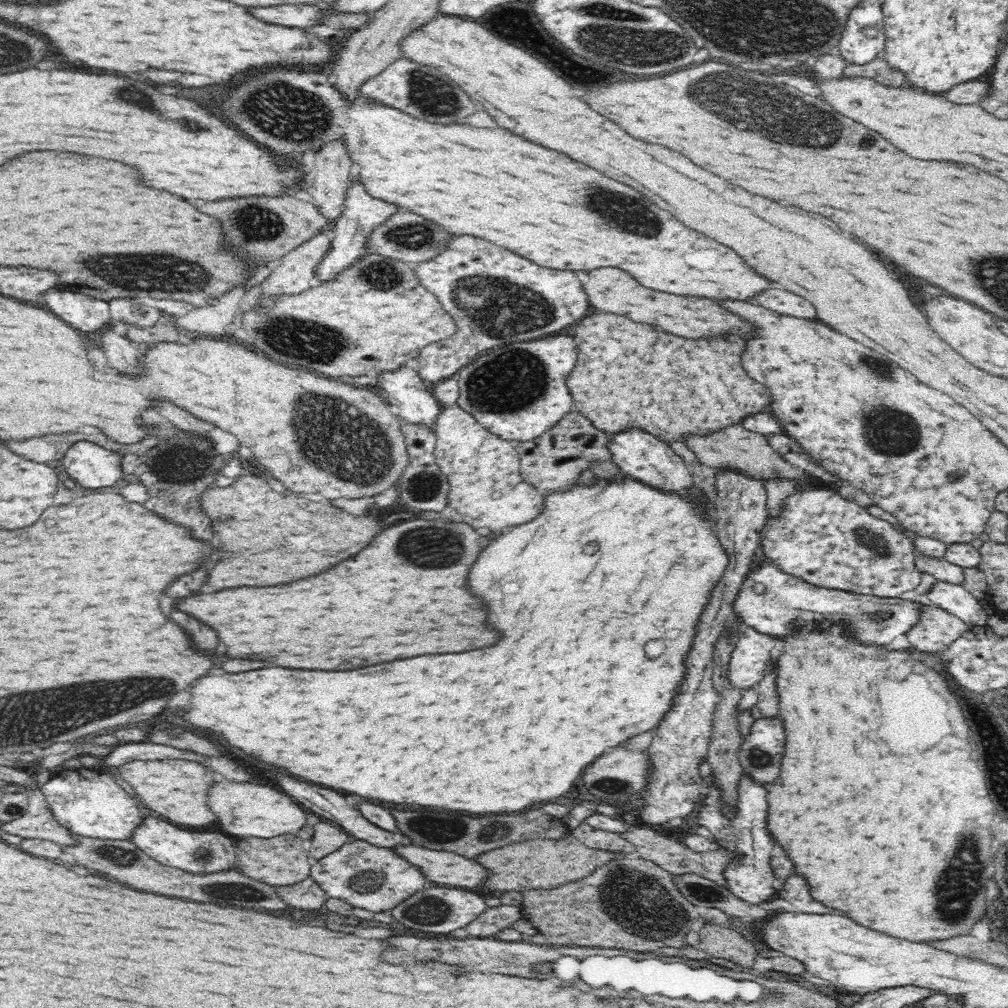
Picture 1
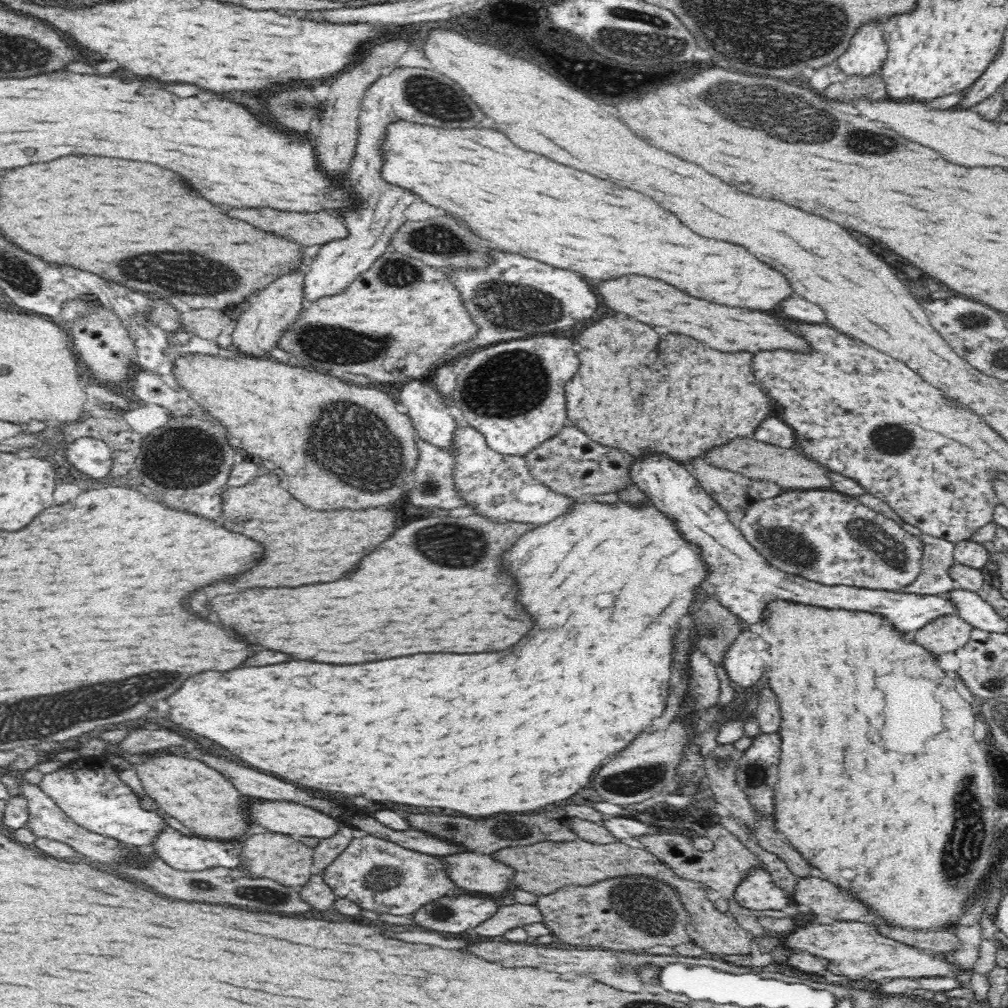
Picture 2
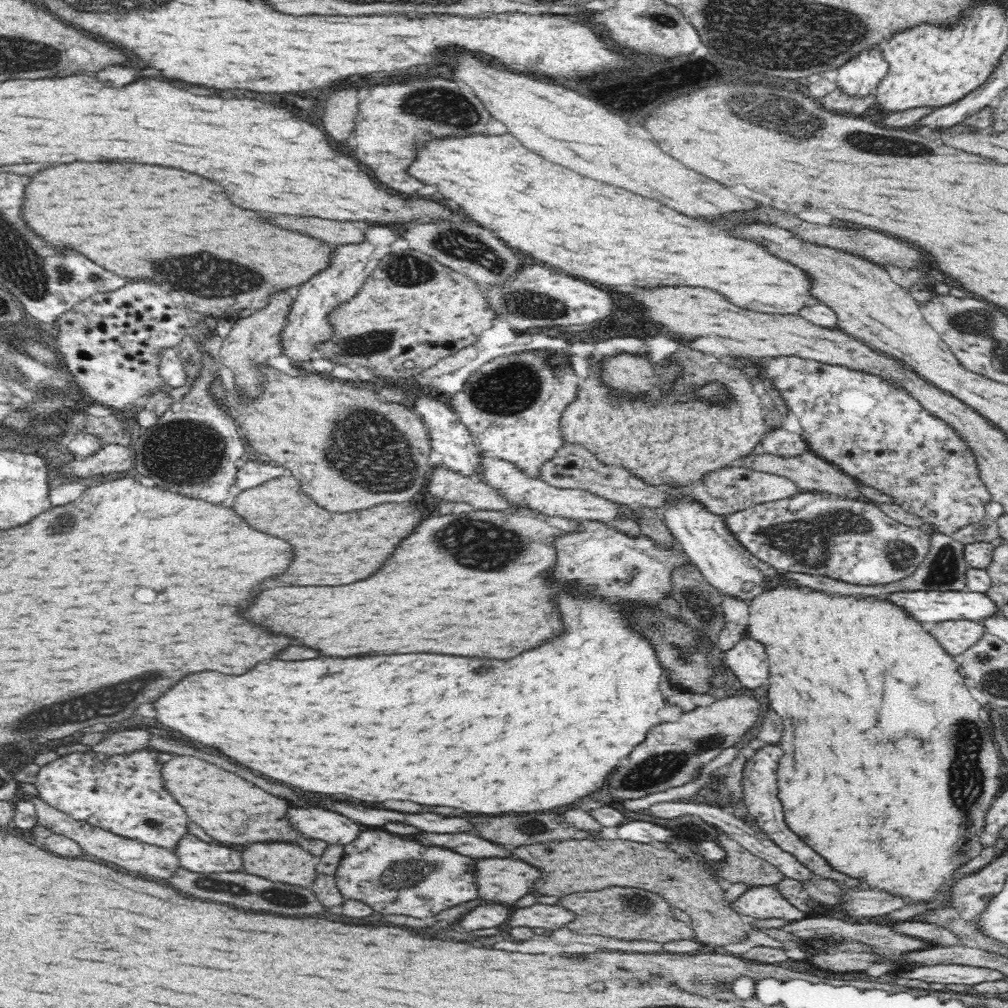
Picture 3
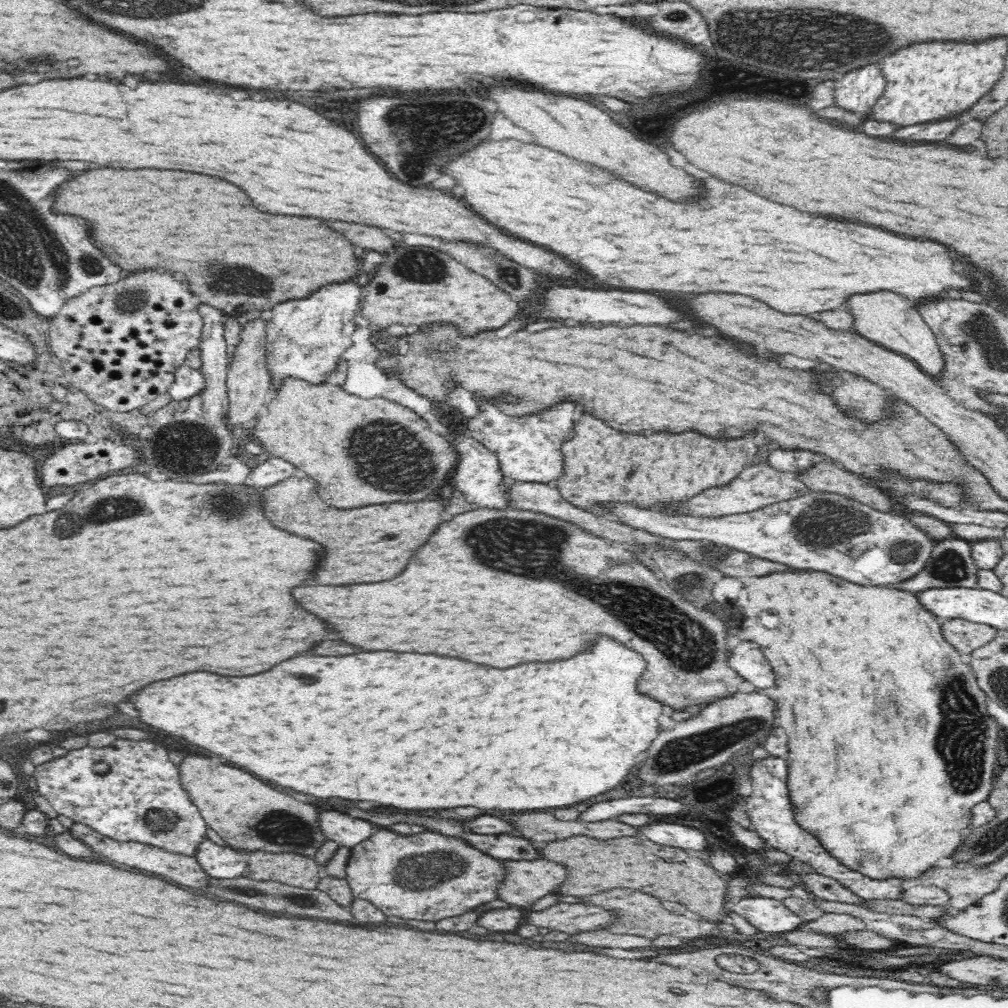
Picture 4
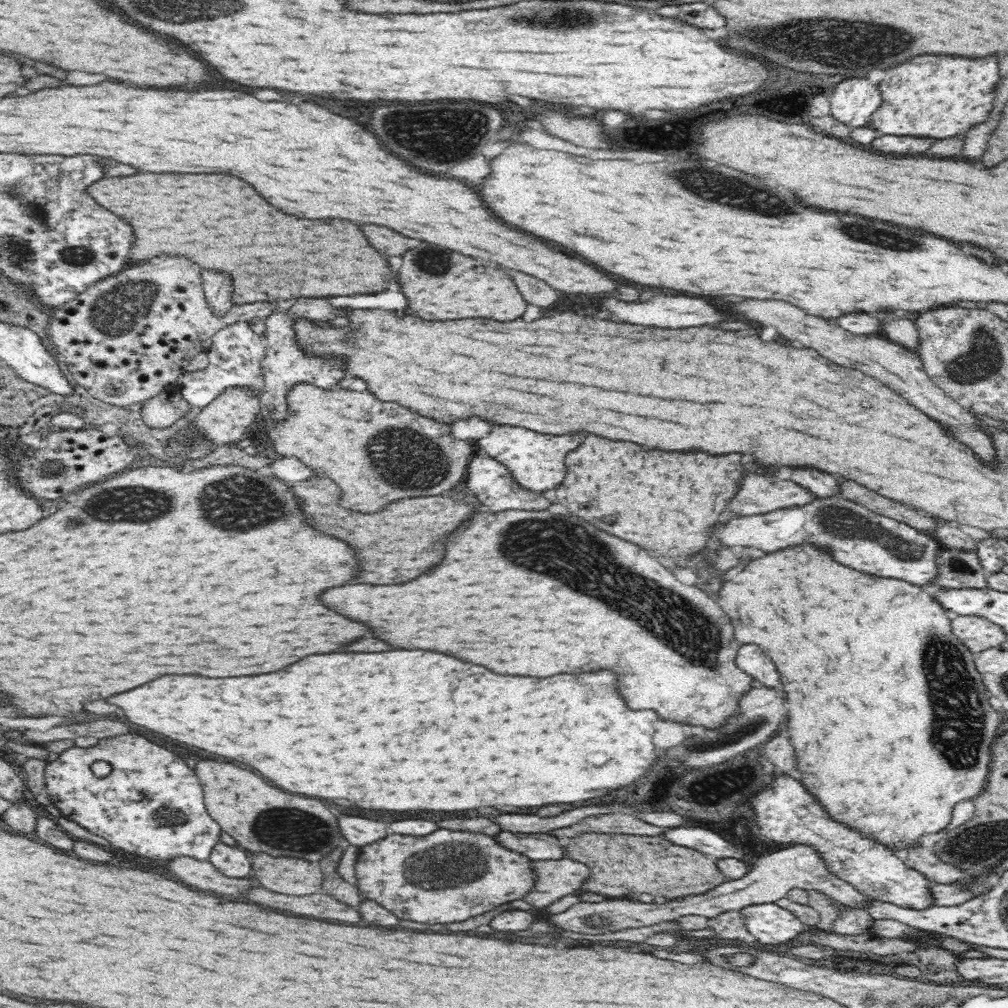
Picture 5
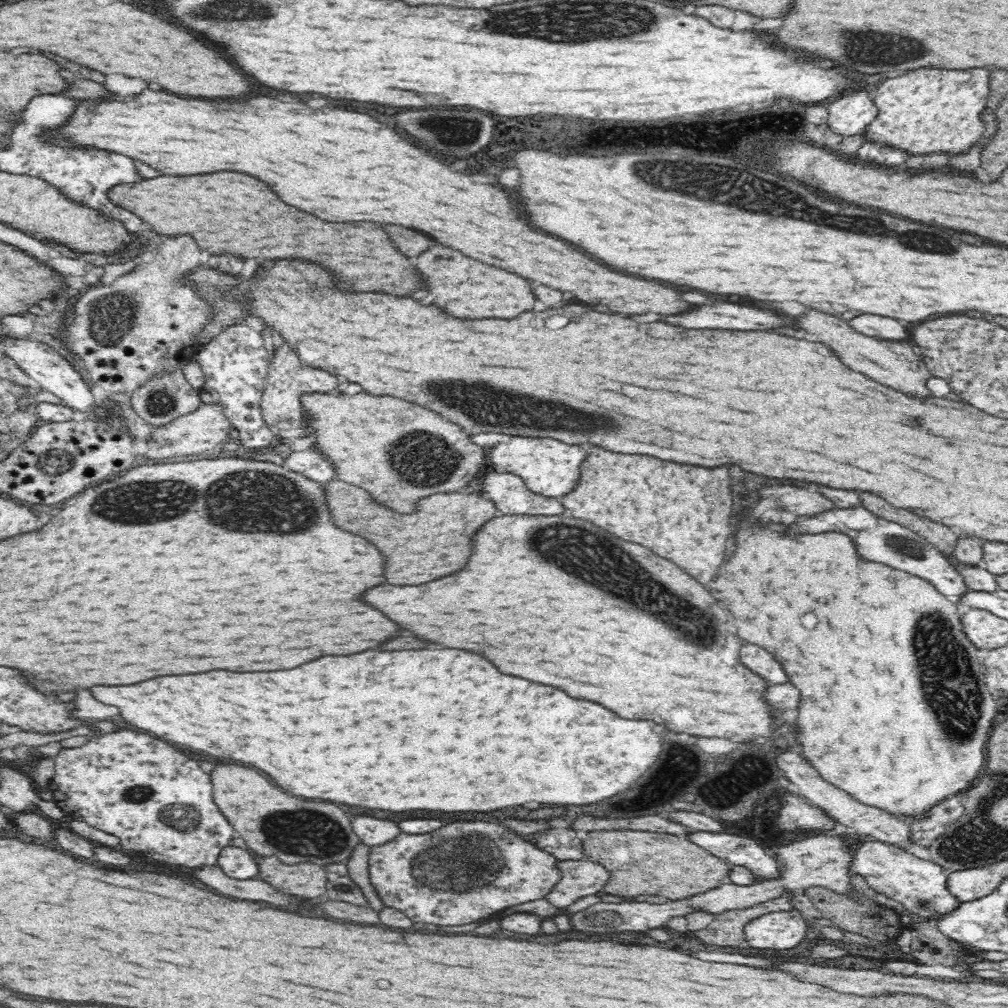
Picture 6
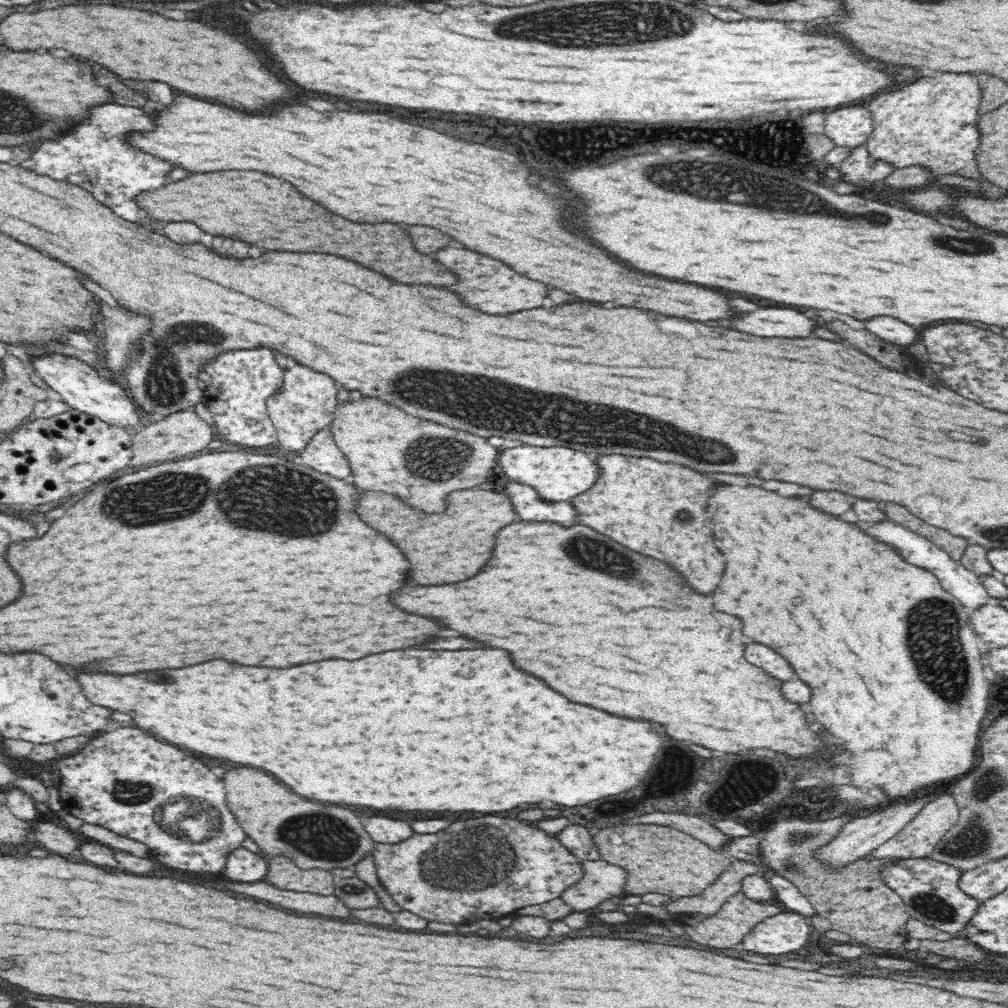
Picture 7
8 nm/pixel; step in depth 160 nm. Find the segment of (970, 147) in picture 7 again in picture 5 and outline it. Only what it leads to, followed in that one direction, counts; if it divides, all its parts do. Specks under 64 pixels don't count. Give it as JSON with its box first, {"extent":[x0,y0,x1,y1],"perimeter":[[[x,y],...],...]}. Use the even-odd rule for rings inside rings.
{"extent":[869,54,1000,138],"perimeter":[[[922,54],[910,58],[904,64],[890,66],[879,83],[882,104],[872,113],[869,126],[880,134],[896,136],[926,136],[928,138],[950,138],[965,133],[978,122],[984,122],[992,110],[995,88],[1000,80],[1000,58],[984,56],[984,58],[964,58],[953,54]]]}

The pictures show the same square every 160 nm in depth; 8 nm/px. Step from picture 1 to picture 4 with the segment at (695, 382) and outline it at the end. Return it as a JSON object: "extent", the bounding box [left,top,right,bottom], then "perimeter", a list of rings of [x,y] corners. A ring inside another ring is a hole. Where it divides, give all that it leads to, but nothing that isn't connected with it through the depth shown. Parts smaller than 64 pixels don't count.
{"extent":[558,414,758,516],"perimeter":[[[582,414],[580,420],[574,424],[574,432],[561,447],[563,454],[564,476],[558,482],[559,493],[574,506],[590,511],[598,516],[605,516],[606,511],[598,507],[598,502],[629,502],[642,508],[655,509],[671,514],[670,509],[662,510],[666,502],[684,502],[686,498],[698,494],[700,490],[706,490],[710,486],[720,486],[730,483],[744,470],[744,464],[756,454],[758,446],[754,442],[754,434],[746,434],[742,438],[730,438],[730,440],[718,440],[708,438],[704,434],[696,432],[682,432],[682,434],[670,434],[670,432],[656,432],[652,436],[634,436],[626,432],[616,432],[610,426],[606,426],[602,420]]]}

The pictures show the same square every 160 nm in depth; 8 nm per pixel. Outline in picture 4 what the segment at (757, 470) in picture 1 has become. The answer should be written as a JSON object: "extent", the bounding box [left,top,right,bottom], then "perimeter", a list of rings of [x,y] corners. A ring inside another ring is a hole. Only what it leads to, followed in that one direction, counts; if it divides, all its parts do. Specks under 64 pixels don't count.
{"extent":[797,460,892,513],"perimeter":[[[824,460],[808,468],[806,472],[798,472],[797,478],[806,484],[810,492],[822,491],[841,494],[857,500],[866,506],[883,513],[892,513],[892,502],[888,496],[876,490],[874,486],[868,486],[862,478],[856,474],[842,470],[834,466],[832,460]]]}

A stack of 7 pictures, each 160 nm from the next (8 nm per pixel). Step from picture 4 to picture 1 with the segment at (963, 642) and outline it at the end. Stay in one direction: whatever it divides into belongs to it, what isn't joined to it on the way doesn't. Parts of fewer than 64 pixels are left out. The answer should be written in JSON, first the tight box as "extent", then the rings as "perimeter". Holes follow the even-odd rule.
{"extent":[905,605,970,652],"perimeter":[[[921,605],[918,622],[910,627],[905,636],[920,652],[943,652],[970,626],[954,614],[936,605]]]}

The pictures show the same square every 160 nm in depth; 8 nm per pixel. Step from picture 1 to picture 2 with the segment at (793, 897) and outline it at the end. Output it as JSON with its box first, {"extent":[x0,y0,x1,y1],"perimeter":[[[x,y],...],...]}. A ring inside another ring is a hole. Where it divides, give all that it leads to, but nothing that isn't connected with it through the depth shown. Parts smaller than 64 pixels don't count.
{"extent":[791,875,872,921],"perimeter":[[[808,875],[798,878],[791,894],[797,904],[809,908],[821,921],[855,921],[854,918],[868,921],[868,916],[872,916],[867,906],[819,877]]]}

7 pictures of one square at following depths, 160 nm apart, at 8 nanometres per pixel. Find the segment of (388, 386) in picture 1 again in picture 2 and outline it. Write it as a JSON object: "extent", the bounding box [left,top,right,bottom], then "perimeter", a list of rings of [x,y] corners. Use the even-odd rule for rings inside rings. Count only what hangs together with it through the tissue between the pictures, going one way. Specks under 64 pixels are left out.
{"extent":[398,379,457,451],"perimeter":[[[419,379],[402,382],[398,404],[406,408],[418,436],[430,444],[448,451],[457,422],[450,416],[448,401]]]}

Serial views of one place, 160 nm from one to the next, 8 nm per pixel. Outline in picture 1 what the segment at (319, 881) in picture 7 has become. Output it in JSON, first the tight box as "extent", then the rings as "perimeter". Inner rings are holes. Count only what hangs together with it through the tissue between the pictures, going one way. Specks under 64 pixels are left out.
{"extent":[236,832,312,886],"perimeter":[[[297,832],[282,834],[278,838],[246,838],[236,844],[238,846],[238,868],[258,882],[266,882],[272,886],[288,886],[306,880],[311,872],[312,861],[307,854],[308,843],[298,837]]]}

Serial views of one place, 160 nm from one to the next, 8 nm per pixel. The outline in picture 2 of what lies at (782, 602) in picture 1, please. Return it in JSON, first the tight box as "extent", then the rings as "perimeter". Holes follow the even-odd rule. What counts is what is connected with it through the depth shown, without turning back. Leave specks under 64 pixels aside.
{"extent":[627,451,956,634],"perimeter":[[[644,451],[640,456],[632,456],[627,476],[660,512],[676,523],[688,542],[700,547],[709,568],[705,579],[714,585],[713,595],[722,606],[749,625],[765,621],[769,617],[769,604],[774,601],[877,614],[900,634],[916,631],[944,614],[956,615],[954,603],[944,596],[826,586],[772,566],[728,520],[726,511],[702,488],[688,466],[664,454]]]}

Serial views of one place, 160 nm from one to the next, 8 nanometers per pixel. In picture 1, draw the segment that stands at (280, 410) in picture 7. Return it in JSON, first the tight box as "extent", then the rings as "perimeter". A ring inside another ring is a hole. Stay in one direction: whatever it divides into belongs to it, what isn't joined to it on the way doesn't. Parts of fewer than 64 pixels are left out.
{"extent":[315,57,476,282],"perimeter":[[[404,57],[390,62],[383,72],[362,82],[359,92],[364,98],[393,106],[428,122],[458,124],[462,118],[476,112],[476,106],[454,80],[432,66],[418,64]],[[356,180],[354,186],[351,186],[346,193],[344,212],[342,212],[342,216],[337,218],[334,224],[331,250],[328,251],[328,254],[322,259],[322,262],[315,270],[321,282],[324,282],[324,280],[332,280],[338,272],[342,272],[342,270],[348,268],[350,264],[354,264],[354,260],[358,260],[360,256],[363,256],[364,254],[362,254],[362,252],[366,250],[364,246],[368,234],[370,234],[376,226],[382,224],[382,222],[388,218],[391,218],[390,216],[397,210],[400,210],[400,208],[397,208],[397,206],[389,202],[368,196],[366,190],[364,190],[364,186]]]}

